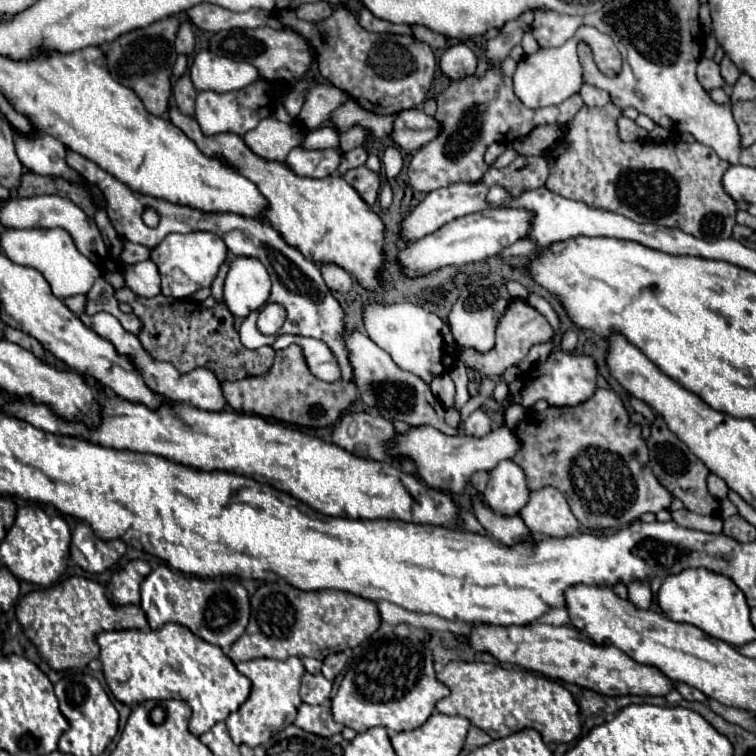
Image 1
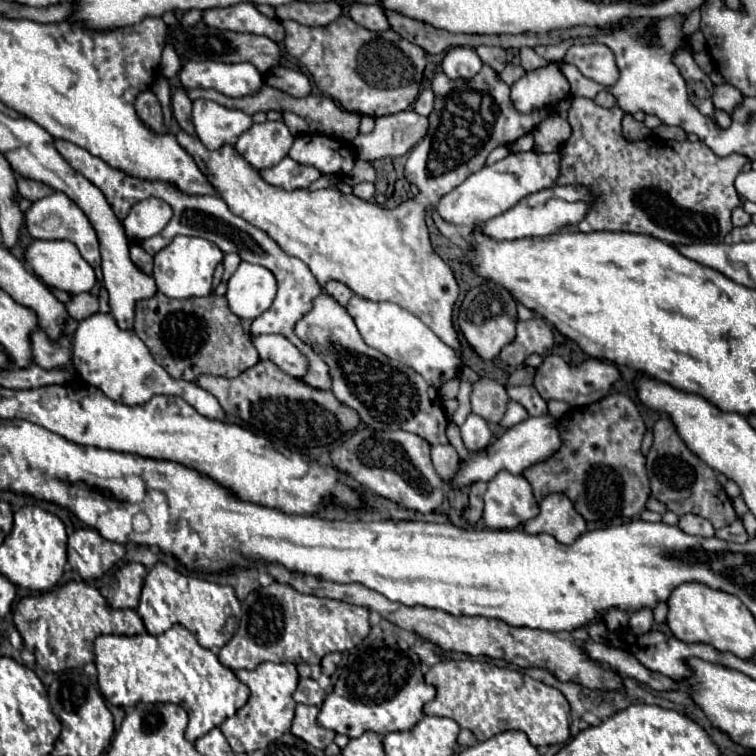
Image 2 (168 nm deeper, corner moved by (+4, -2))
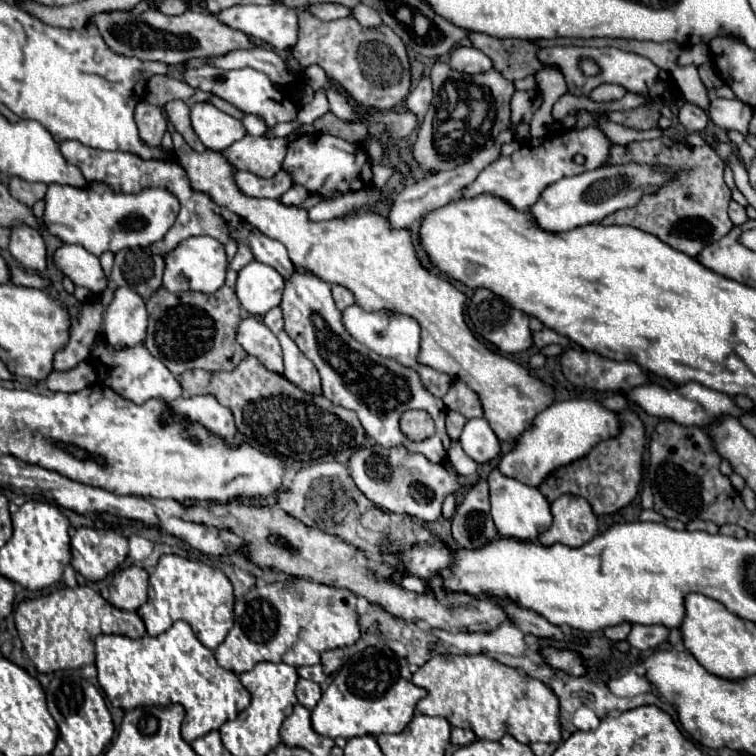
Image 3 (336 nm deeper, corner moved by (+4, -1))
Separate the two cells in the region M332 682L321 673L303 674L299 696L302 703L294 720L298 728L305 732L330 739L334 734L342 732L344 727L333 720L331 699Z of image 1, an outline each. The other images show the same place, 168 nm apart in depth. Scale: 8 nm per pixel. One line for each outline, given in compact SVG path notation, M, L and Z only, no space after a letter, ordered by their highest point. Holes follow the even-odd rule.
M307 671L303 674L300 683L299 696L302 703L311 705L326 704L331 702L332 682L321 673L311 674Z
M331 702L318 705L301 703L294 723L305 732L322 736L323 739L330 739L344 729L341 724L333 720Z

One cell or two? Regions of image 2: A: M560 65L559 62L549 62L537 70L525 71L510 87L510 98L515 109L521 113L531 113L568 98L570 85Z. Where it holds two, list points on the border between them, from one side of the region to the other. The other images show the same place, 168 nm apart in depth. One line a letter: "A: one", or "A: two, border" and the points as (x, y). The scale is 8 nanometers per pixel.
A: one

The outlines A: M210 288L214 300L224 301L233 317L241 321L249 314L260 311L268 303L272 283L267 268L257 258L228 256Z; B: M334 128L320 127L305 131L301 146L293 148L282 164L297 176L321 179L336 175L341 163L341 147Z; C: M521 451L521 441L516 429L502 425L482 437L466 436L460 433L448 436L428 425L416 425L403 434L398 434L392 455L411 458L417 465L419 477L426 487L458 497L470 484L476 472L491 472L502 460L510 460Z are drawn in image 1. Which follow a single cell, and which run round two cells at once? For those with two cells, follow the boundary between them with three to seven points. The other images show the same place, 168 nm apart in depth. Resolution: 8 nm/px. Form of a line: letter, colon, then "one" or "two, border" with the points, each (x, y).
A: two, border (232, 256), (228, 271), (224, 277), (222, 293), (224, 300)
B: two, border (300, 146), (307, 149), (331, 148), (340, 155)
C: one

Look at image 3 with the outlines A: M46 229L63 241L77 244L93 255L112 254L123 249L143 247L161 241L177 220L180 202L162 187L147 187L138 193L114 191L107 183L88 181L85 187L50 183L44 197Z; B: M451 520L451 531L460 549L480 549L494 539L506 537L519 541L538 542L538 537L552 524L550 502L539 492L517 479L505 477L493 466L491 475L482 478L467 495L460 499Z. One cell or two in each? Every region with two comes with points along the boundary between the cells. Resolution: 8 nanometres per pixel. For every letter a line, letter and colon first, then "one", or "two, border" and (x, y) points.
A: one
B: two, border (485, 478), (488, 485), (491, 520), (499, 535)

